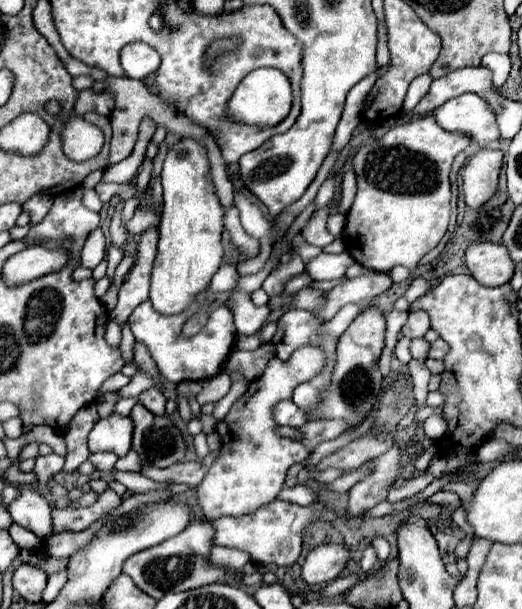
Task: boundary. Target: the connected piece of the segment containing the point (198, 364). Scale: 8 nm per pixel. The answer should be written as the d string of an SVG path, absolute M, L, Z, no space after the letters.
M205 292L199 294L198 298L194 300L194 304L186 312L176 314L176 316L158 314L152 308L150 300L146 300L140 306L136 306L136 310L132 312L132 316L128 320L130 328L134 332L134 338L148 346L148 350L150 350L150 354L152 354L152 358L154 358L154 362L156 362L161 375L164 378L168 378L170 382L178 384L182 380L208 380L208 378L216 376L222 370L224 360L232 352L236 328L234 328L232 312L226 306L218 308L216 312L212 312L208 324L196 336L190 336L190 338L182 336L182 324L204 304L205 295Z

